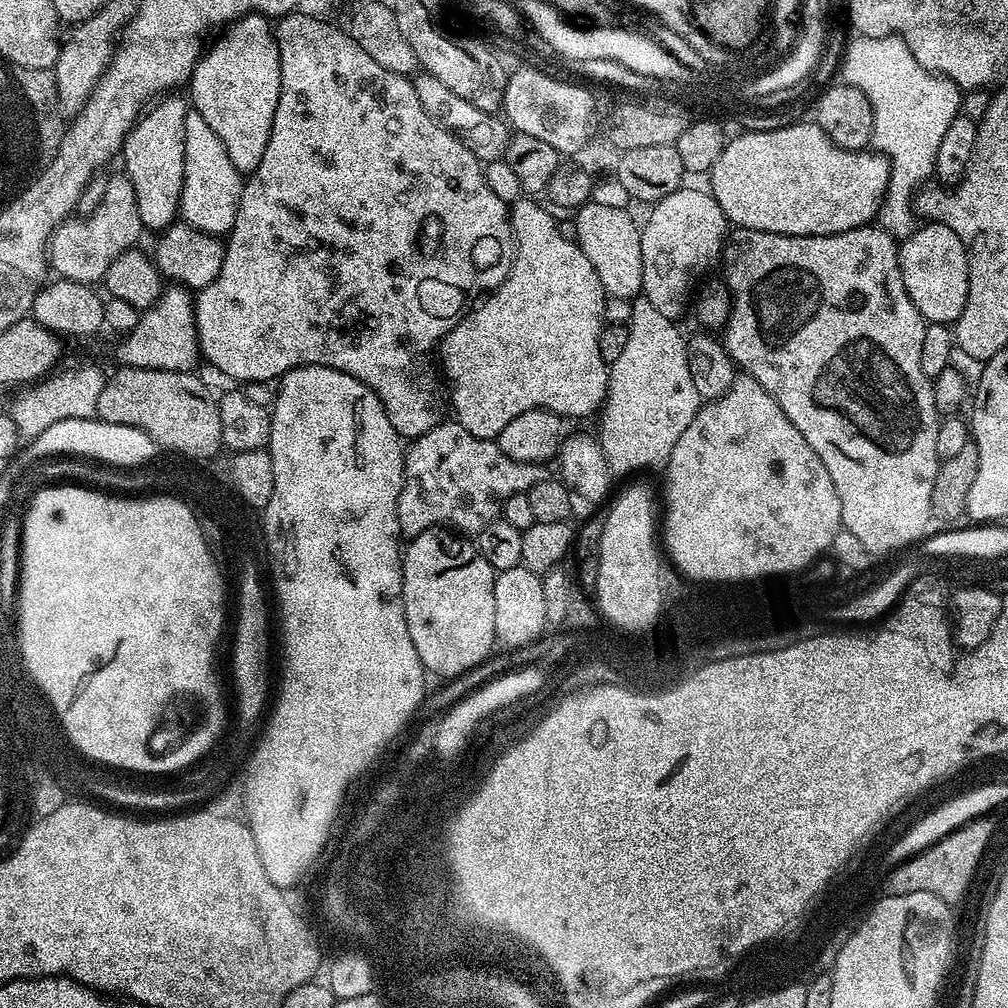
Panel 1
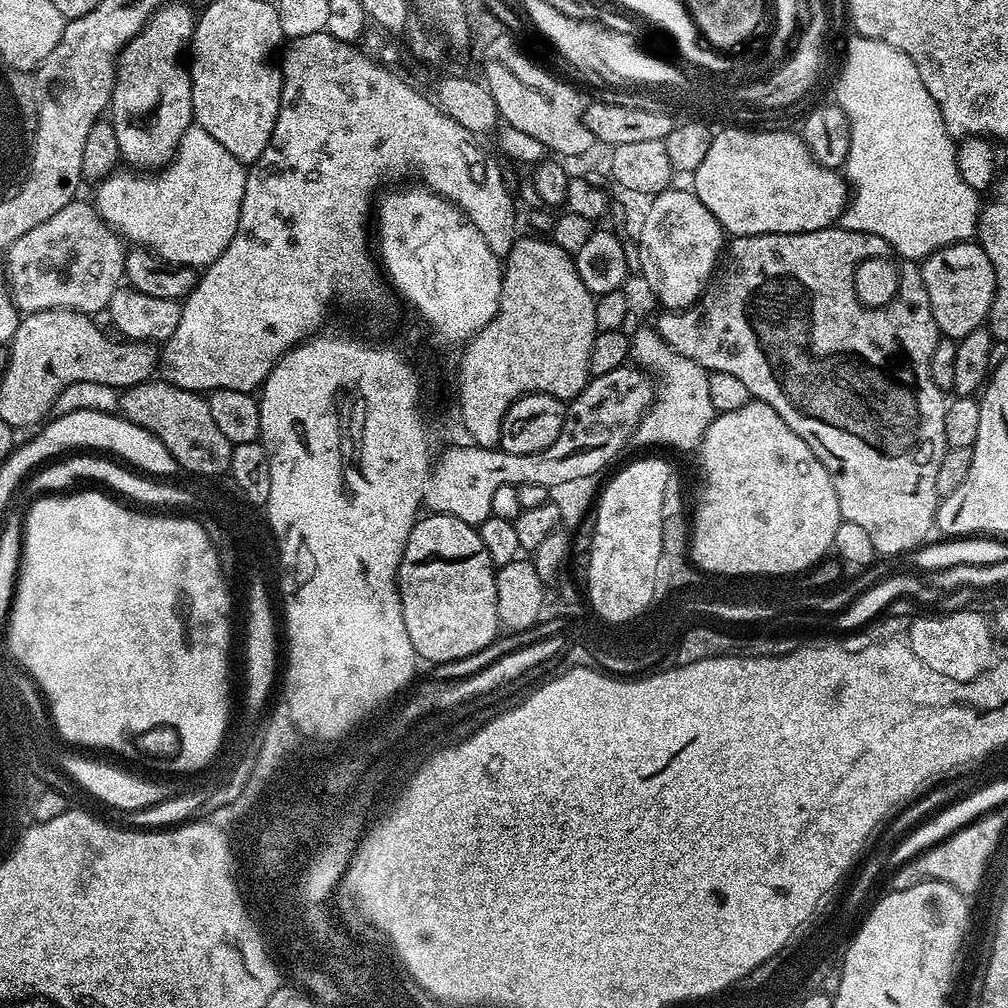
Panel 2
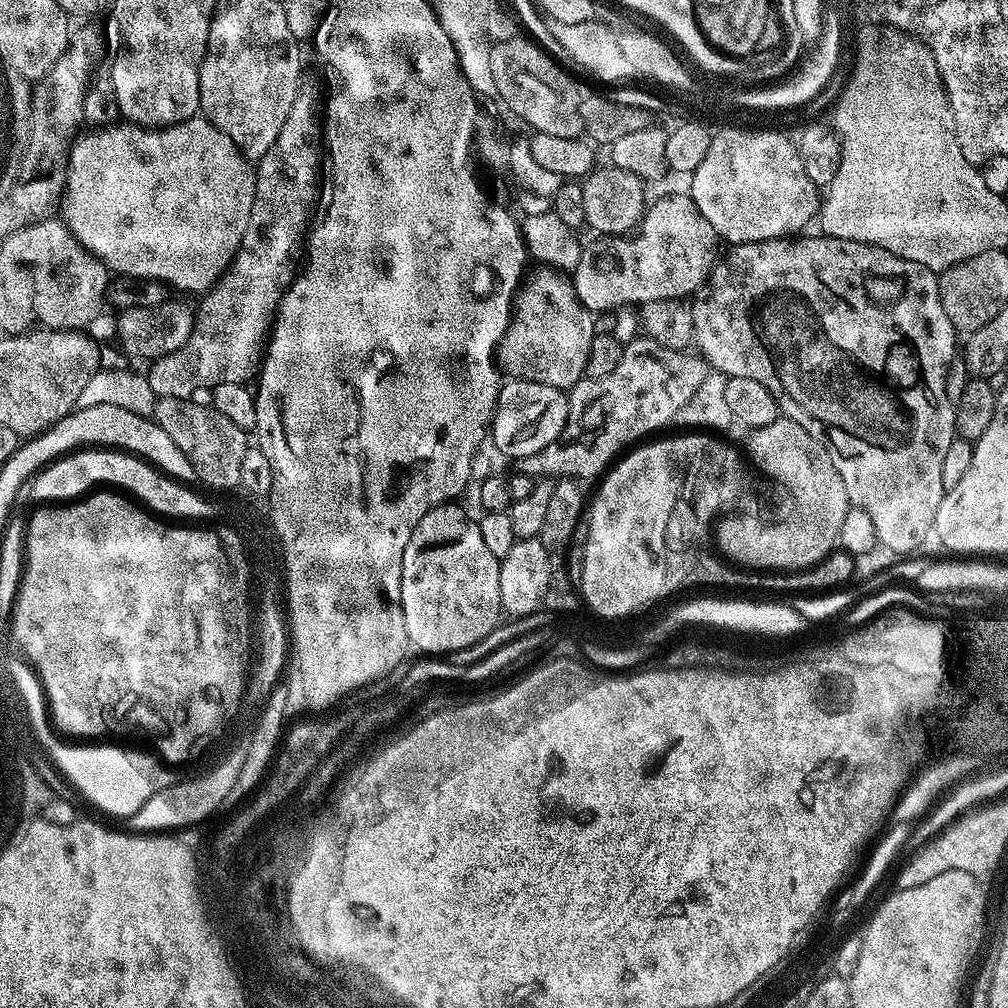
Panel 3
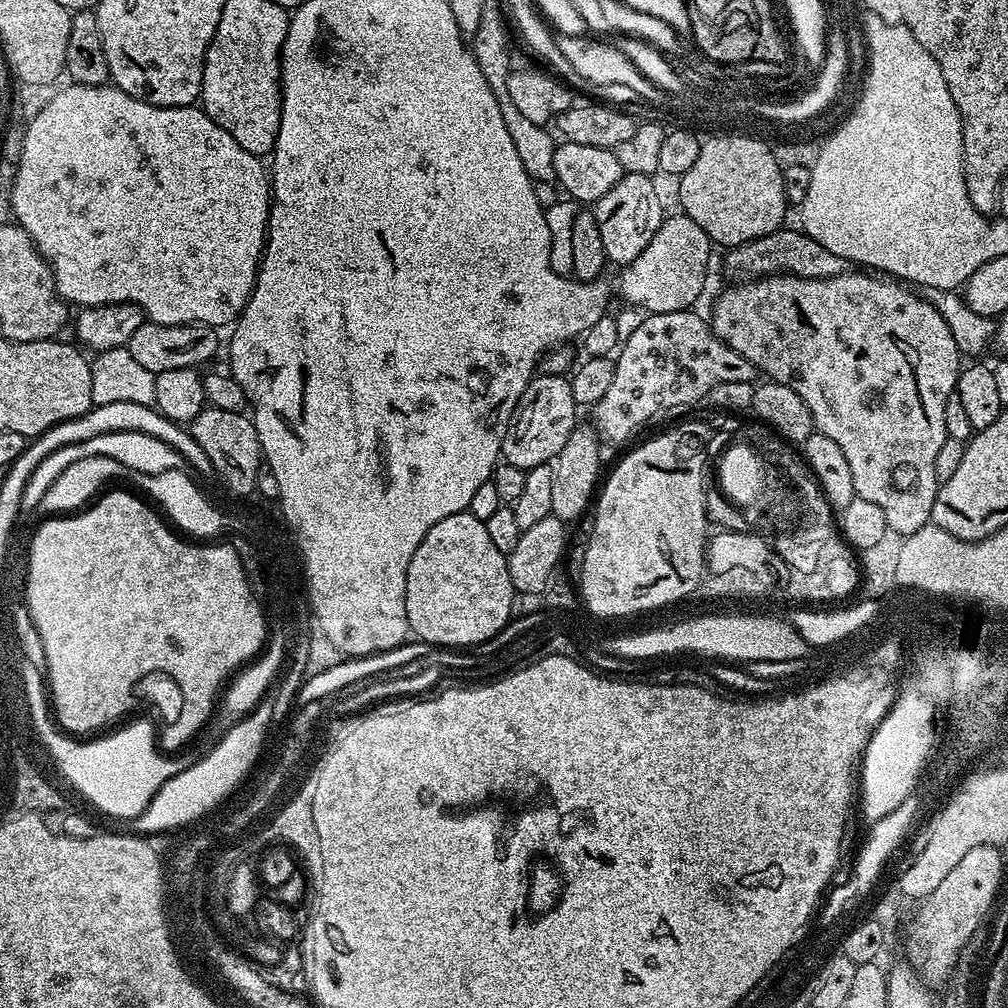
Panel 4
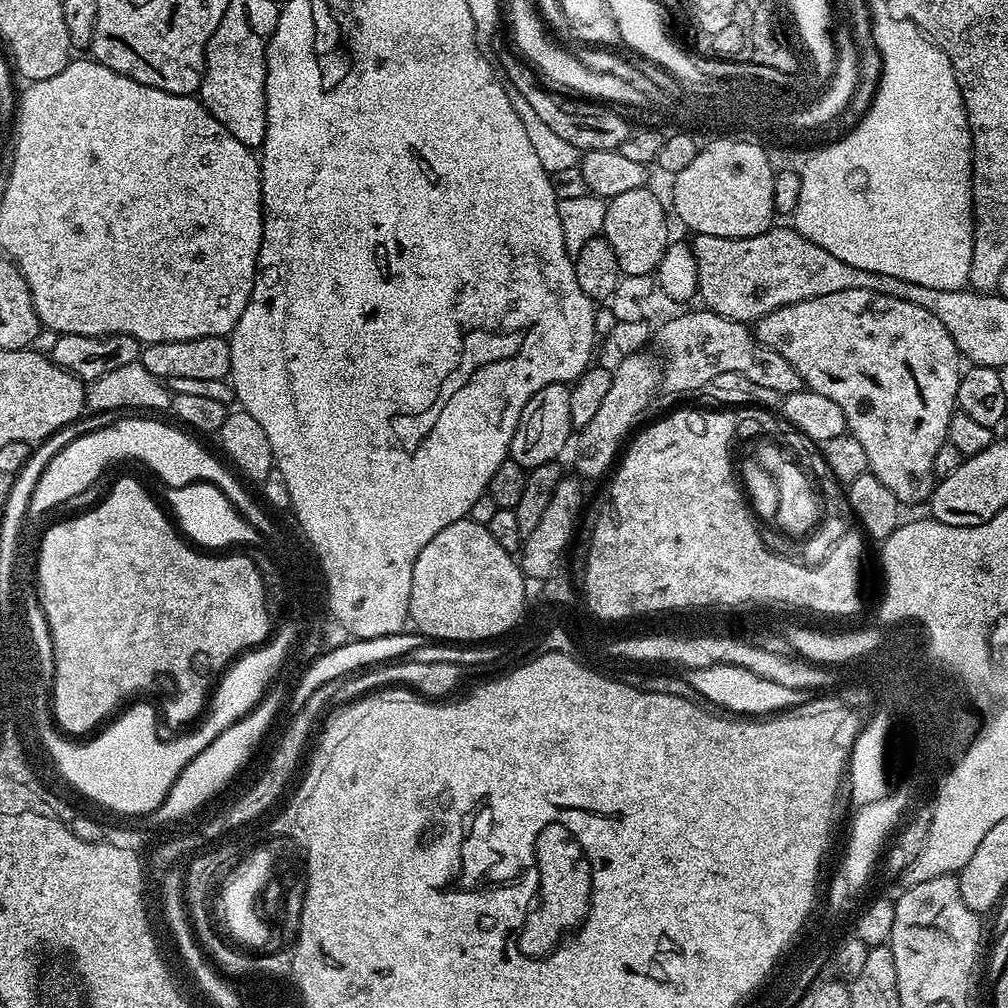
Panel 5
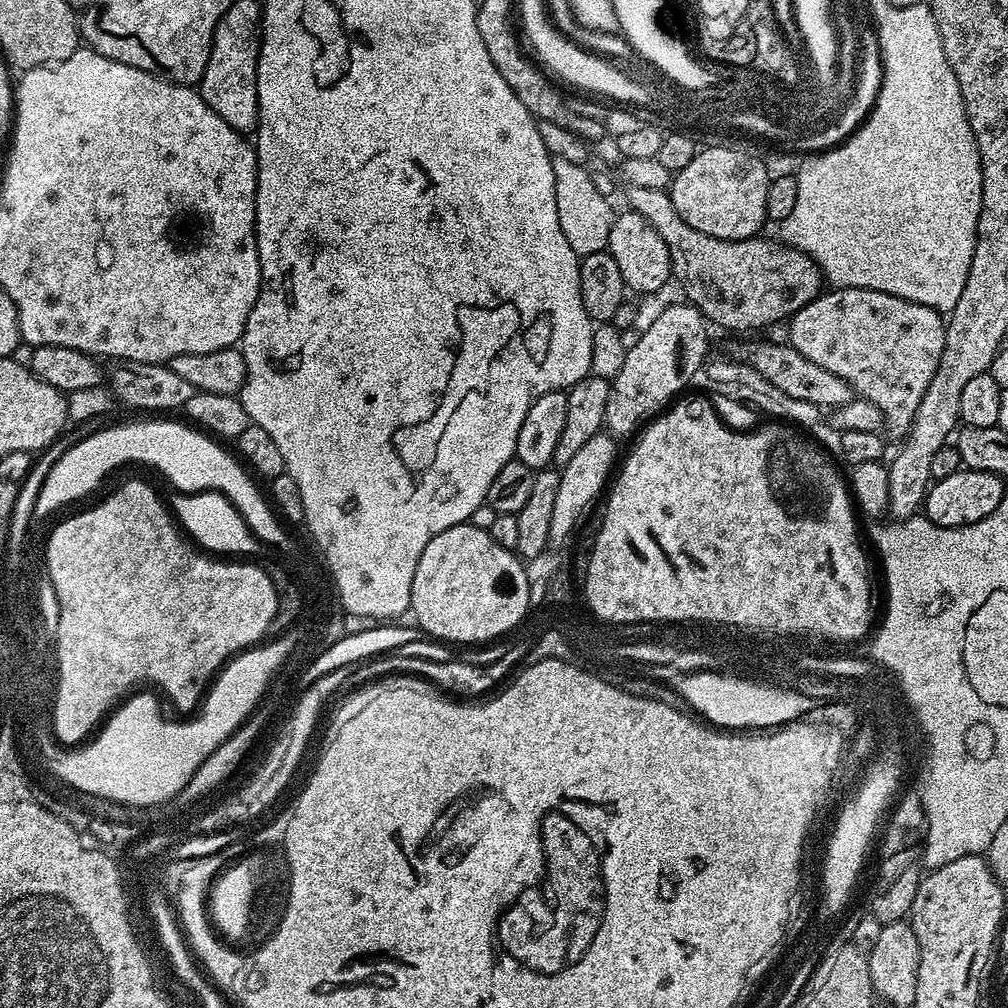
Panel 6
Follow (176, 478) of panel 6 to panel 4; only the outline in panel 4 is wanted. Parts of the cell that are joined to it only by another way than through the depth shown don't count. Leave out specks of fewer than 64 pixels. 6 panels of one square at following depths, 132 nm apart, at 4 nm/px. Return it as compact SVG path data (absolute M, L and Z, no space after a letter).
M120 430L112 431L110 434L104 434L104 438L98 438L98 440L92 440L84 446L80 446L80 439L64 441L63 444L56 444L52 451L44 453L44 456L40 457L40 460L32 466L32 470L26 474L24 478L24 484L20 488L20 494L18 494L18 502L24 502L30 498L30 518L48 518L46 514L40 514L40 494L44 492L44 488L48 486L48 482L66 466L70 464L72 460L80 458L80 456L86 456L86 454L96 454L96 452L104 452L104 454L110 454L118 460L122 460L124 464L130 464L134 468L140 468L140 470L168 470L168 472L174 472L178 470L178 464L182 461L182 458L177 454L176 450L170 449L170 446L166 445L166 442L158 440L157 436L152 436L151 433L139 433L138 430Z

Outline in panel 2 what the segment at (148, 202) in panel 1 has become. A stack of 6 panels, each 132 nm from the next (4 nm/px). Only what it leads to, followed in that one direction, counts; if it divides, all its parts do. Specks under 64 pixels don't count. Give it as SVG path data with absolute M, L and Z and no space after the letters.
M166 2L148 19L148 24L120 53L116 81L112 87L110 121L117 135L120 160L136 170L159 170L171 162L182 134L193 127L192 74L186 63L192 31L196 29L197 13L188 4Z

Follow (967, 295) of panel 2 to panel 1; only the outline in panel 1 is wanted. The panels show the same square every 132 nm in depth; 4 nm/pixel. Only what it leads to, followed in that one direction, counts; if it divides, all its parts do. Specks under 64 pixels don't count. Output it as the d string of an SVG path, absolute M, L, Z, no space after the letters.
M939 222L933 224L921 223L912 229L909 236L899 241L900 273L902 282L906 286L906 294L910 296L910 302L922 315L928 324L955 325L957 318L962 314L962 306L966 306L966 294L968 293L968 250L962 246L958 234L950 230L950 226Z

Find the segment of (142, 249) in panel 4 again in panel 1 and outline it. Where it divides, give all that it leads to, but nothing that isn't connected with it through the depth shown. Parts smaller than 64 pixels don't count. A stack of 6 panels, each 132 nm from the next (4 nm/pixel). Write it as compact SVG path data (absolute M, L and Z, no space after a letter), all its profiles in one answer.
M189 110L184 119L184 181L180 195L180 211L183 223L204 233L205 236L223 237L231 232L238 214L242 174L230 162L226 146L202 114Z

